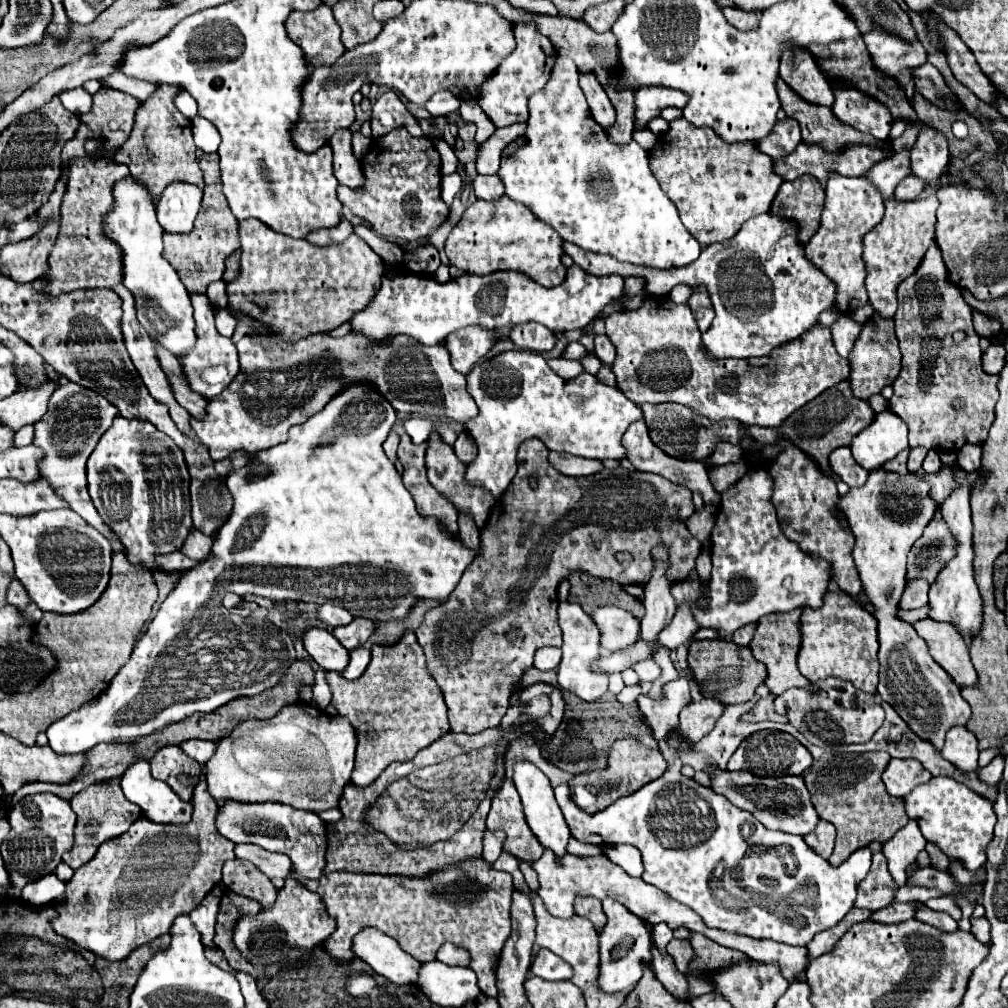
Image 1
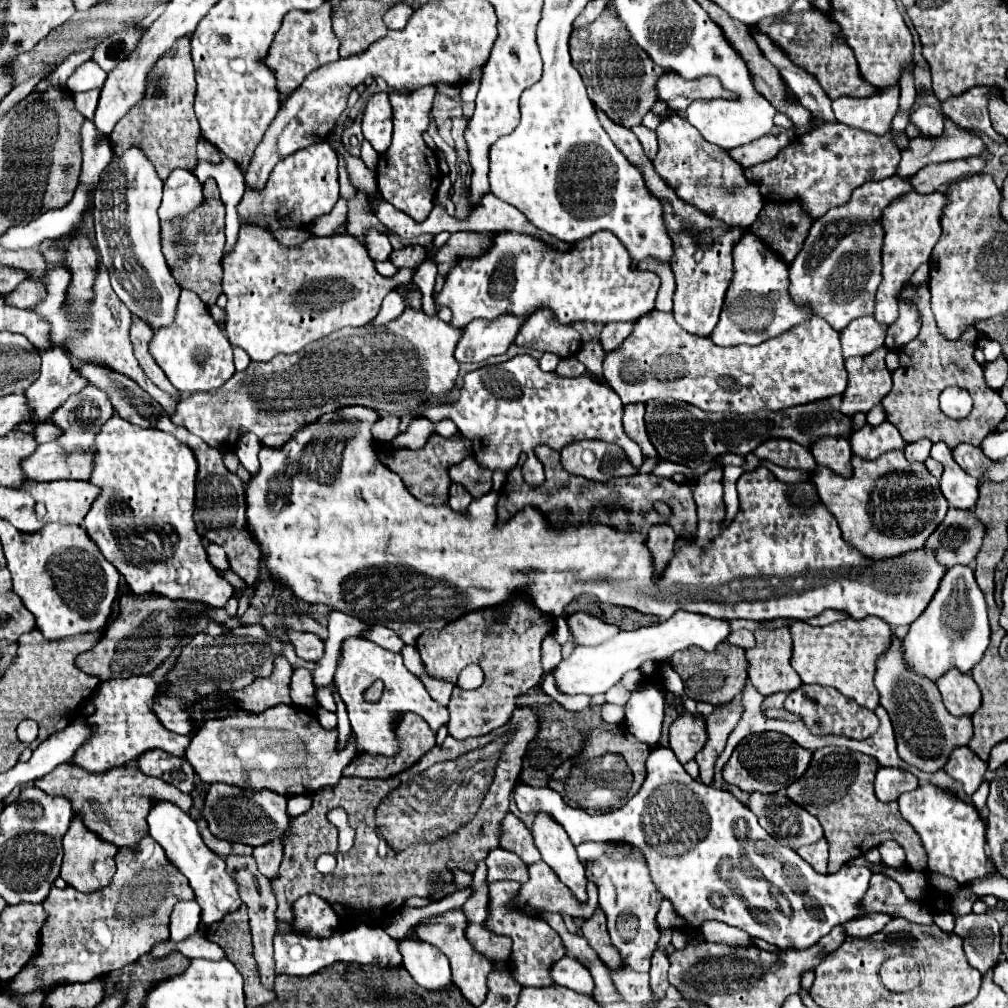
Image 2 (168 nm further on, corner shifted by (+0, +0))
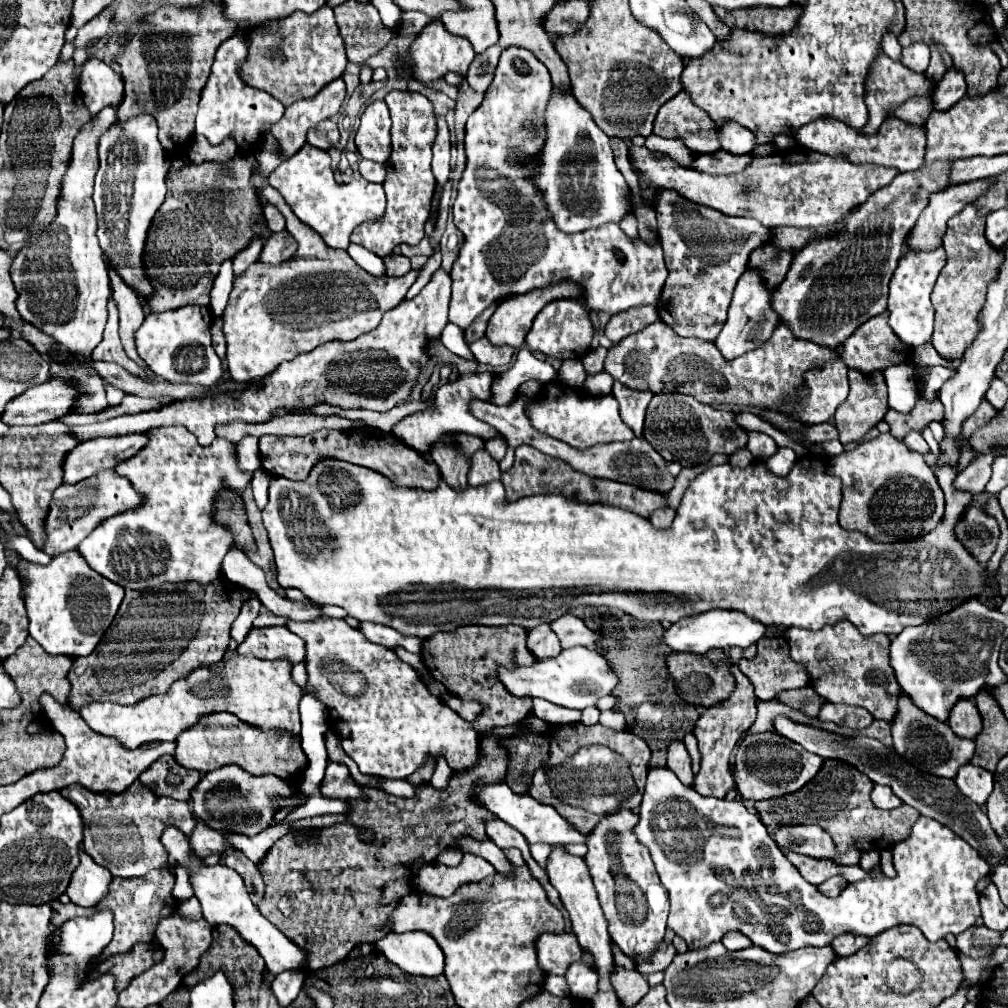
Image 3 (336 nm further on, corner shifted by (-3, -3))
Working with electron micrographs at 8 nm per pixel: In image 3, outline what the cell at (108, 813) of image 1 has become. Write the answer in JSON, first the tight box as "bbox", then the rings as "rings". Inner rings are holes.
{"bbox":[67,850,113,908],"rings":[[[81,850],[81,864],[73,872],[73,878],[67,886],[67,896],[73,904],[91,908],[107,896],[111,880],[113,880],[111,872],[107,868],[101,868],[99,864],[95,864],[91,860],[91,856],[87,856]]]}

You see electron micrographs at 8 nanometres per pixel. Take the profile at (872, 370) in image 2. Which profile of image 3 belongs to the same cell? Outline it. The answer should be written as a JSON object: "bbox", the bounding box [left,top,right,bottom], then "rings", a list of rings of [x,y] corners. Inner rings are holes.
{"bbox":[835,370,887,446],"rings":[[[849,370],[849,382],[851,382],[851,392],[847,396],[847,400],[837,408],[835,412],[835,428],[839,430],[839,442],[843,446],[847,444],[857,444],[865,438],[865,434],[869,430],[873,430],[877,426],[877,422],[883,420],[887,408],[887,386],[883,376],[875,374],[875,378],[867,378],[863,374],[859,374],[857,370]]]}

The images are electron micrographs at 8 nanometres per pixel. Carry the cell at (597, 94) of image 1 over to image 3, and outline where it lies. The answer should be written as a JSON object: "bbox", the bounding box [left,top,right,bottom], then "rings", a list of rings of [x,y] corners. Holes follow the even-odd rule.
{"bbox":[655,192,847,342],"rings":[[[663,192],[655,204],[655,212],[665,264],[669,270],[669,278],[659,300],[659,318],[679,336],[693,336],[707,342],[713,342],[719,336],[727,320],[733,288],[745,272],[747,256],[755,248],[775,244],[779,250],[799,252],[805,244],[837,236],[847,222],[847,216],[843,216],[843,220],[837,220],[835,224],[823,224],[819,228],[767,228],[759,224],[759,220],[723,216],[721,212],[689,202],[675,192]]]}

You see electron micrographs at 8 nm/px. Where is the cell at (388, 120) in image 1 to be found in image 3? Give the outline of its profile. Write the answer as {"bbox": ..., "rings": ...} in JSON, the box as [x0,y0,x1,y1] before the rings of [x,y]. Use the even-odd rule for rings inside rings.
{"bbox":[355,100,391,162],"rings":[[[383,100],[371,102],[363,116],[361,126],[355,134],[355,146],[361,158],[375,160],[375,162],[387,162],[387,156],[391,154],[391,118],[387,104]]]}

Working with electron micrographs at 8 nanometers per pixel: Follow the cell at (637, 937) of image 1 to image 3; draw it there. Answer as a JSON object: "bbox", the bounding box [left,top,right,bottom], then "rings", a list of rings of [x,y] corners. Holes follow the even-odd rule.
{"bbox":[583,808,669,956],"rings":[[[621,808],[601,818],[587,838],[589,850],[583,860],[589,866],[601,908],[609,922],[611,940],[627,956],[649,956],[665,936],[669,896],[661,886],[649,850],[633,832],[635,822],[639,822],[639,814],[629,808]]]}

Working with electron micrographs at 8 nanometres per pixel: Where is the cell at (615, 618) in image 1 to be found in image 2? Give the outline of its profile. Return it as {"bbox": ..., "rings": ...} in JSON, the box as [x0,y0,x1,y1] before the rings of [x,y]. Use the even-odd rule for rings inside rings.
{"bbox":[568,613,620,645],"rings":[[[574,613],[568,617],[568,627],[576,645],[600,645],[620,631],[620,627],[610,625],[590,613]]]}

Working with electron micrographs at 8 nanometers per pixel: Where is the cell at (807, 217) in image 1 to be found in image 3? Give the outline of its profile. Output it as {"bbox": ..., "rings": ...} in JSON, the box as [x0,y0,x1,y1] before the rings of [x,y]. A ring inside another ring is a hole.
{"bbox":[747,244,793,290],"rings":[[[765,244],[763,248],[751,252],[747,268],[757,270],[767,282],[767,288],[775,290],[783,282],[791,266],[791,260],[793,260],[793,252],[779,252],[771,244]]]}

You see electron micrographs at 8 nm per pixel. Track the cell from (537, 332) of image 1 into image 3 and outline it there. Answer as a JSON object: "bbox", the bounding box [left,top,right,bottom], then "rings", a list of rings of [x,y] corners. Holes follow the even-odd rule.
{"bbox":[525,300,595,360],"rings":[[[555,300],[537,314],[525,342],[533,350],[539,350],[553,358],[561,358],[561,360],[583,358],[591,350],[593,332],[595,328],[593,328],[587,308],[583,308],[583,300]]]}

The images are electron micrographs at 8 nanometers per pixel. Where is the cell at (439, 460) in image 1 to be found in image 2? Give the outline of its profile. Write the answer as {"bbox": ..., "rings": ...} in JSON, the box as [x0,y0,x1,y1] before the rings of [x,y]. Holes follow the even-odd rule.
{"bbox":[448,457,492,499],"rings":[[[466,457],[464,461],[452,465],[448,469],[448,475],[454,483],[464,485],[474,499],[484,497],[484,493],[490,493],[492,489],[492,471],[482,469],[474,457]]]}

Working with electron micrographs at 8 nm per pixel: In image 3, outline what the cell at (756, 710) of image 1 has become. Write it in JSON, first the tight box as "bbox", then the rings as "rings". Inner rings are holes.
{"bbox":[777,686,825,716],"rings":[[[805,686],[805,688],[799,688],[799,690],[785,690],[777,698],[783,704],[789,704],[793,708],[807,712],[809,716],[817,716],[821,704],[825,702],[823,698],[819,698],[819,694],[811,686]]]}

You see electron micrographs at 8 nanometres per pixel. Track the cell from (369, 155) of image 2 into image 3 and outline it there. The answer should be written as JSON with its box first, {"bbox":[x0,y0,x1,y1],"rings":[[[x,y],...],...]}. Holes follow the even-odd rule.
{"bbox":[359,160,385,184],"rings":[[[359,160],[359,172],[365,180],[381,184],[385,180],[385,166],[377,164],[373,160]]]}

